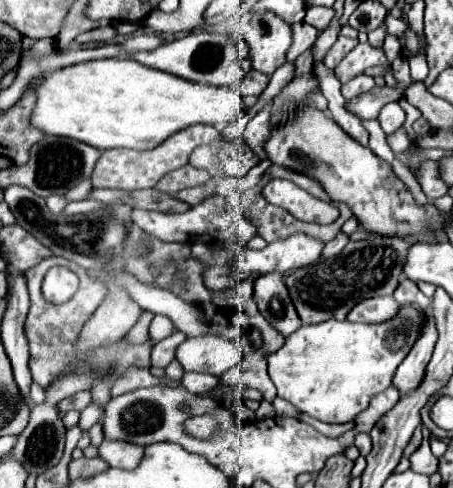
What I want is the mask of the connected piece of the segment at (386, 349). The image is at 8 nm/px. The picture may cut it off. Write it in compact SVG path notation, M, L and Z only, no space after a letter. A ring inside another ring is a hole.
M405 306L397 318L385 324L327 320L313 326L301 326L269 356L269 378L277 388L277 396L285 398L311 418L329 424L351 422L367 408L371 396L383 392L391 384L395 368L419 336L421 322L423 312Z

